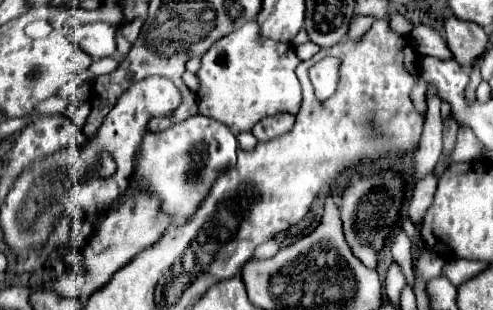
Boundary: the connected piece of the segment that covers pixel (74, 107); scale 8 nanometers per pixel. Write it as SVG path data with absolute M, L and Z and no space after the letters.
M84 100L84 102L80 102L80 104L70 104L68 110L66 110L66 116L68 116L78 128L82 128L84 122L86 122L86 118L88 118L88 114L90 114L90 110L92 110L90 102Z

